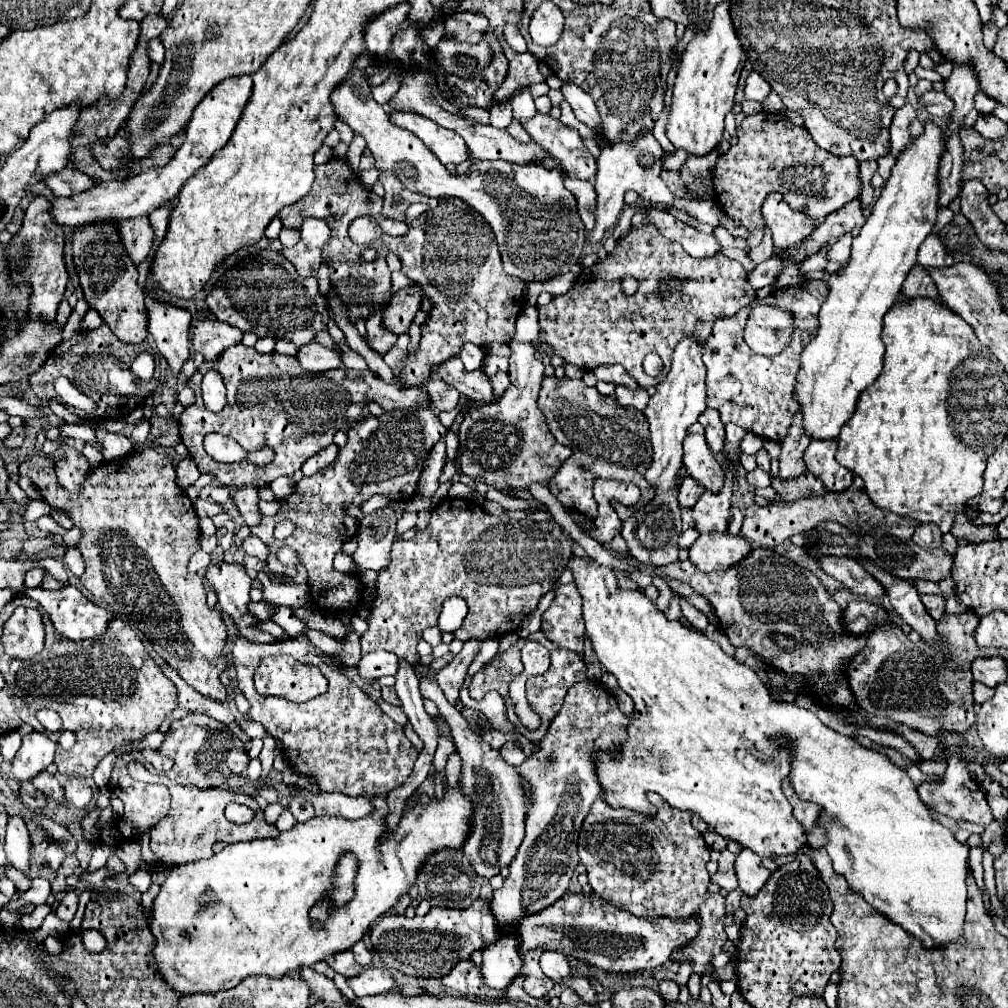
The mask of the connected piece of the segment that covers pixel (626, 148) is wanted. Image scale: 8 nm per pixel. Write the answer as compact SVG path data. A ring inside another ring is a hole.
M642 131L642 135L638 135L638 139L634 139L634 143L620 143L620 145L606 145L596 161L598 165L598 173L594 179L594 191L596 191L596 225L594 231L588 233L588 243L596 245L602 241L604 233L616 225L622 205L624 205L624 191L634 189L636 193L642 195L644 201L648 203L656 203L656 205L670 205L674 201L674 193L666 187L666 183L662 181L660 173L662 173L662 165L660 165L660 157L662 157L662 147L660 143L654 139L652 133Z

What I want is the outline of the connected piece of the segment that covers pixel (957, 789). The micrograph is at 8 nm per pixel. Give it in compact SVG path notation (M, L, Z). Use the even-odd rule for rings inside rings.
M944 735L944 737L940 737L940 741L946 743L946 757L948 757L948 767L946 767L946 773L944 773L944 779L940 783L920 783L918 785L920 799L940 815L946 815L946 817L953 818L956 821L970 821L970 823L978 823L982 827L988 827L994 819L992 819L992 811L986 803L986 797L980 791L978 783L970 777L966 763L956 755L956 751L962 745L960 735Z

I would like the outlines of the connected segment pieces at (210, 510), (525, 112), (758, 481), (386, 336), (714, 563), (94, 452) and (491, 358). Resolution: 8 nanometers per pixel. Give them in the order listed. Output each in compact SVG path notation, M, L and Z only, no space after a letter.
M198 499L196 503L194 503L194 509L196 509L196 513L200 515L200 517L214 517L214 515L218 515L218 513L222 513L224 509L220 507L220 505L216 505L214 501L202 501L202 499Z
M528 87L518 89L518 91L512 95L512 107L514 107L514 117L516 117L516 119L530 119L530 117L536 113L534 99L532 99Z
M748 471L746 473L746 481L752 485L752 487L768 487L770 481L772 481L772 475L766 473L766 471Z
M376 311L368 321L366 321L366 331L368 331L368 345L372 351L376 351L378 355L386 355L394 345L396 345L396 335L390 335L390 331L386 331L386 327L382 327L382 315L380 311Z
M700 535L690 547L690 561L700 571L726 571L752 551L740 535Z
M86 445L86 447L84 447L84 455L88 457L90 469L96 469L98 465L102 465L102 463L104 463L104 457L102 457L102 453L100 453L98 449L94 449L92 445Z
M486 355L484 363L482 363L482 369L488 373L488 375L496 375L500 371L500 365L502 365L502 359L506 357L496 357L496 355Z

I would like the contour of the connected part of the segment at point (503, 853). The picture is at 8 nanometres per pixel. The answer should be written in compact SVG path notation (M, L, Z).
M420 677L420 691L422 697L432 699L438 705L440 715L446 719L454 745L462 757L462 787L466 795L474 799L474 831L470 833L470 839L466 839L462 851L470 865L474 867L474 871L480 877L490 879L498 875L500 869L514 859L522 843L524 817L528 809L526 791L522 791L522 777L516 771L516 767L508 765L496 749L492 749L478 733L474 733L468 727L464 715L454 705L448 703L442 689L434 681Z

